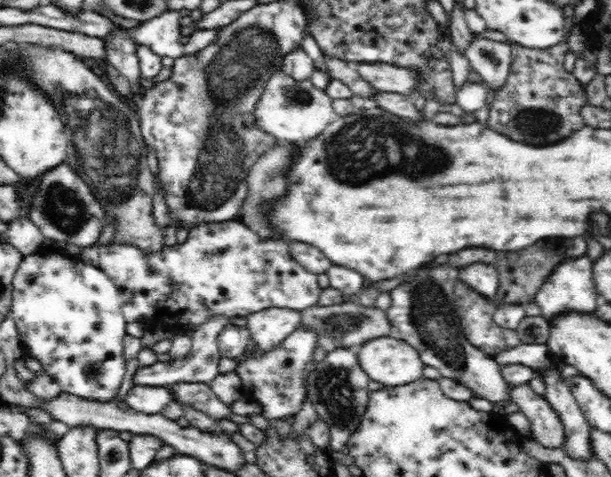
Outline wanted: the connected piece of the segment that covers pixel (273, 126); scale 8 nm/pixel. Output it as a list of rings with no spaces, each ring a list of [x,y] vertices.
[[[279,70],[265,86],[255,104],[255,122],[264,132],[275,136],[279,142],[298,143],[312,140],[324,133],[324,128],[338,118],[332,107],[332,98],[317,88],[310,79],[297,81]]]

